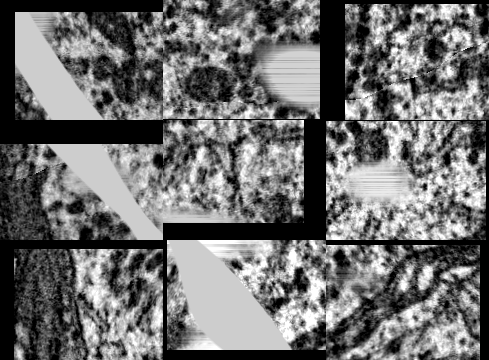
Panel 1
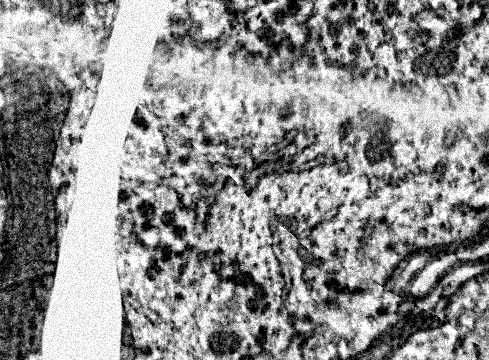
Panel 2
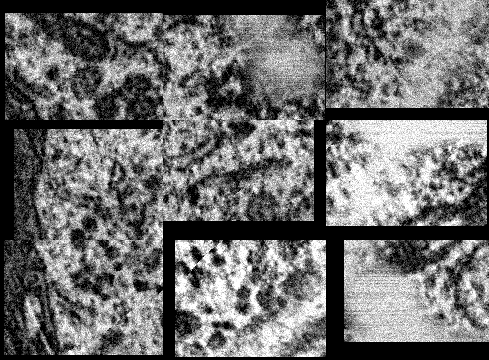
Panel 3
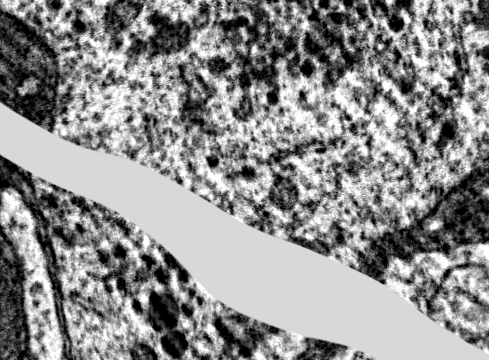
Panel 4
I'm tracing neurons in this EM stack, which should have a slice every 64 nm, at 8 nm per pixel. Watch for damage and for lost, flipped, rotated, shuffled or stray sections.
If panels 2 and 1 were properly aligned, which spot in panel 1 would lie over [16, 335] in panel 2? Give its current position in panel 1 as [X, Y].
[45, 344]

